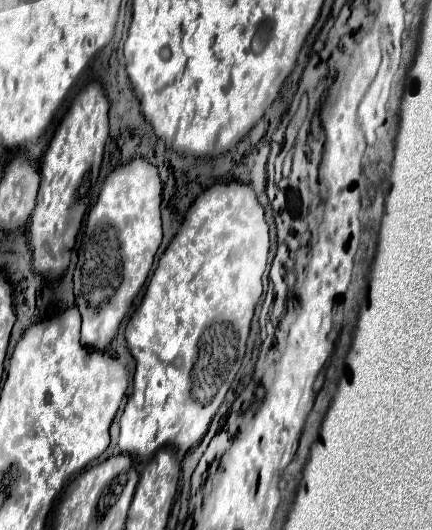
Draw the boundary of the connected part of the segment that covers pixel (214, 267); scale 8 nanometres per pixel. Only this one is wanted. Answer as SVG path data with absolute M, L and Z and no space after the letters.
M221 183L213 185L195 199L177 235L165 249L165 255L161 255L159 265L143 295L143 301L125 329L127 347L137 361L137 371L133 381L133 395L129 397L125 411L121 415L119 447L123 453L133 453L133 457L147 461L159 447L167 445L169 441L177 439L177 445L185 443L185 451L189 451L195 443L203 439L217 409L215 405L203 407L191 399L191 369L199 353L199 337L219 315L235 315L235 331L239 333L239 353L245 351L253 311L263 293L261 277L267 265L267 255L269 227L263 215L263 207L259 205L251 185Z

